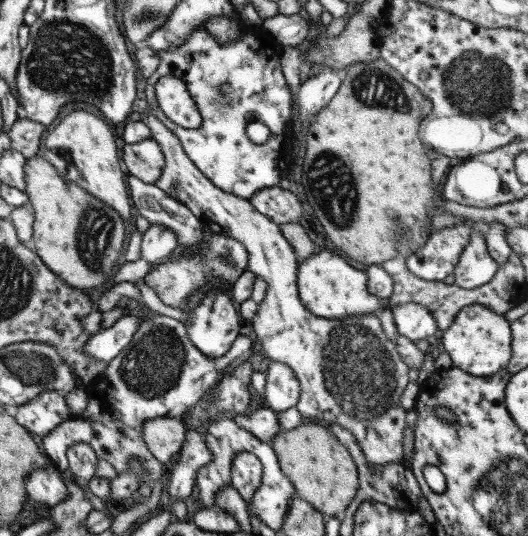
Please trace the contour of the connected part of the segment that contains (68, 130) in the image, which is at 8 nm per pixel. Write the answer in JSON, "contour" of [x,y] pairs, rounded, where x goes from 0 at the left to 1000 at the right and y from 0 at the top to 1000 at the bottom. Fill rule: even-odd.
{"contour":[[[136,205],[85,254],[81,272],[87,284],[80,293],[108,321],[117,323],[127,338],[138,340],[150,353],[195,377],[195,382],[222,397],[225,409],[239,418],[248,399],[248,381],[225,312],[227,282],[220,280],[214,241],[199,224],[165,207]]]}

